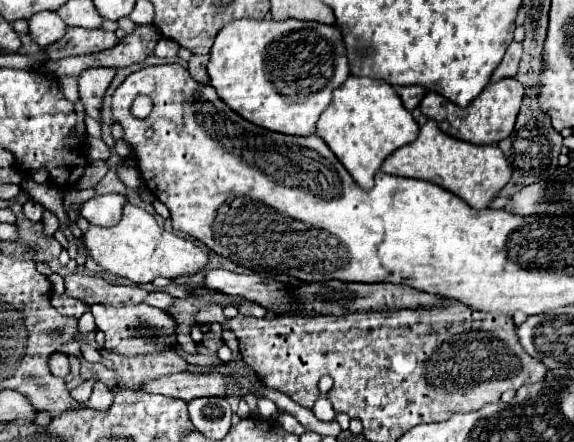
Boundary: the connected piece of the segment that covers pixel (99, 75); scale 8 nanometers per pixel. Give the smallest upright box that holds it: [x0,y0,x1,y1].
[79,68,115,120]

